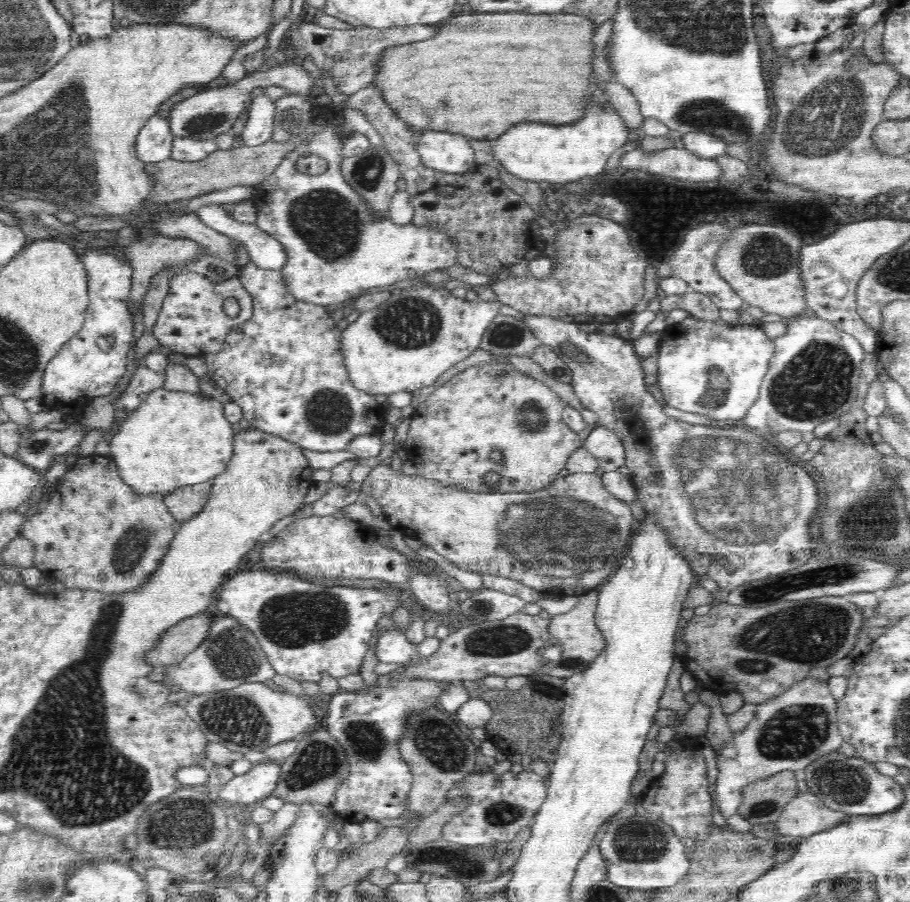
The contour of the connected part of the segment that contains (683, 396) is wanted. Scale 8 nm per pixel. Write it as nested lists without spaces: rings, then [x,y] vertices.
[[[687,314],[680,322],[674,323],[666,330],[664,336],[660,339],[658,349],[656,386],[660,389],[660,392],[662,392],[663,400],[668,406],[673,406],[674,408],[678,408],[678,410],[683,410],[684,412],[692,414],[702,414],[702,416],[708,416],[708,418],[712,418],[712,420],[738,420],[738,418],[744,418],[746,414],[748,414],[749,408],[759,397],[761,382],[766,376],[770,359],[775,351],[775,346],[773,339],[764,333],[762,326],[744,326],[740,324],[730,325],[725,322],[718,323],[706,319],[698,319],[694,317],[694,315]]]

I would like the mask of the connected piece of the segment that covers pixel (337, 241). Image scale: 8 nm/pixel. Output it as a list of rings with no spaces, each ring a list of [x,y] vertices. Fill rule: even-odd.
[[[324,126],[324,128],[322,128],[322,130],[318,130],[318,132],[316,132],[316,134],[310,138],[310,140],[306,140],[306,142],[298,144],[298,146],[296,146],[296,150],[288,152],[288,154],[286,154],[286,158],[280,162],[278,168],[276,168],[276,170],[274,170],[274,172],[272,172],[272,174],[268,176],[266,180],[264,180],[264,182],[256,185],[254,190],[254,206],[256,206],[256,208],[259,210],[255,225],[257,228],[260,228],[264,232],[270,234],[270,236],[273,236],[276,240],[278,240],[278,242],[281,242],[287,254],[287,261],[281,268],[285,287],[288,289],[291,296],[293,296],[296,300],[303,300],[304,302],[311,302],[312,304],[324,307],[327,305],[334,306],[350,298],[357,297],[361,292],[364,292],[364,290],[370,290],[370,288],[388,286],[408,278],[411,279],[414,277],[419,277],[421,279],[426,272],[432,272],[432,270],[442,270],[444,268],[447,269],[448,267],[457,264],[457,250],[455,244],[453,244],[451,238],[443,234],[441,230],[432,229],[432,227],[416,227],[416,225],[412,223],[405,226],[398,226],[392,223],[390,218],[384,219],[383,216],[377,216],[377,214],[373,214],[373,212],[371,212],[371,208],[366,204],[366,201],[347,183],[343,177],[343,174],[341,173],[340,165],[343,161],[343,157],[342,153],[340,152],[342,152],[344,140],[346,140],[346,136],[341,134],[341,130],[339,130],[339,128]],[[308,154],[319,156],[327,162],[327,169],[322,174],[308,176],[297,172],[296,162],[298,162],[300,158],[308,156]]]

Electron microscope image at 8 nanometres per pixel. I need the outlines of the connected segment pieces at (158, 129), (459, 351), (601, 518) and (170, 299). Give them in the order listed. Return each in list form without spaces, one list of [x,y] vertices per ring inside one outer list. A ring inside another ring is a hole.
[[[157,112],[146,121],[136,136],[136,155],[145,163],[172,159],[172,142],[175,137],[168,118]]]
[[[420,284],[407,289],[406,292],[395,291],[386,302],[360,313],[358,319],[342,331],[340,336],[342,355],[350,381],[361,391],[373,395],[412,392],[423,386],[430,386],[456,362],[468,358],[475,350],[480,349],[486,328],[499,313],[514,316],[519,320],[523,320],[526,316],[523,312],[500,301],[490,302],[480,299],[467,301],[458,298],[450,294],[444,286]]]
[[[386,462],[369,472],[363,494],[378,501],[392,528],[430,546],[458,569],[517,580],[542,594],[556,597],[583,595],[596,590],[620,568],[631,542],[628,534],[634,520],[629,504],[605,490],[595,473],[571,473],[556,478],[550,486],[528,493],[478,493],[443,486],[436,480],[406,476]]]
[[[178,272],[170,280],[169,293],[163,300],[157,321],[153,326],[153,335],[162,346],[174,353],[203,358],[206,354],[220,352],[225,345],[227,334],[235,326],[246,322],[253,313],[253,298],[243,287],[238,276],[215,284],[214,281],[195,272]],[[226,298],[236,298],[240,305],[239,315],[228,317],[222,309]]]

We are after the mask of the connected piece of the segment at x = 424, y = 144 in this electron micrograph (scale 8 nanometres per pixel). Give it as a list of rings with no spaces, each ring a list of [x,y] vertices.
[[[421,130],[417,144],[422,164],[442,172],[466,172],[474,164],[474,149],[467,137],[436,130]]]

